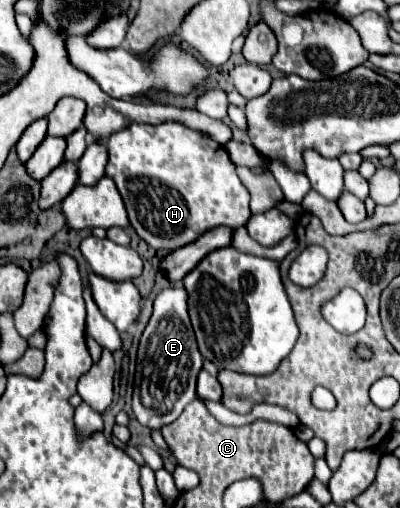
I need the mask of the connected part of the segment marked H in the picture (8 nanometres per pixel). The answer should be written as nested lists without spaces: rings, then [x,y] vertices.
[[[166,121],[160,125],[130,123],[126,129],[112,133],[106,145],[110,153],[106,175],[114,179],[124,199],[124,207],[128,211],[128,221],[132,229],[150,247],[172,253],[196,241],[202,233],[206,233],[212,227],[226,225],[238,229],[248,221],[248,189],[236,175],[236,165],[230,161],[226,149],[208,135],[194,131],[178,121]]]

